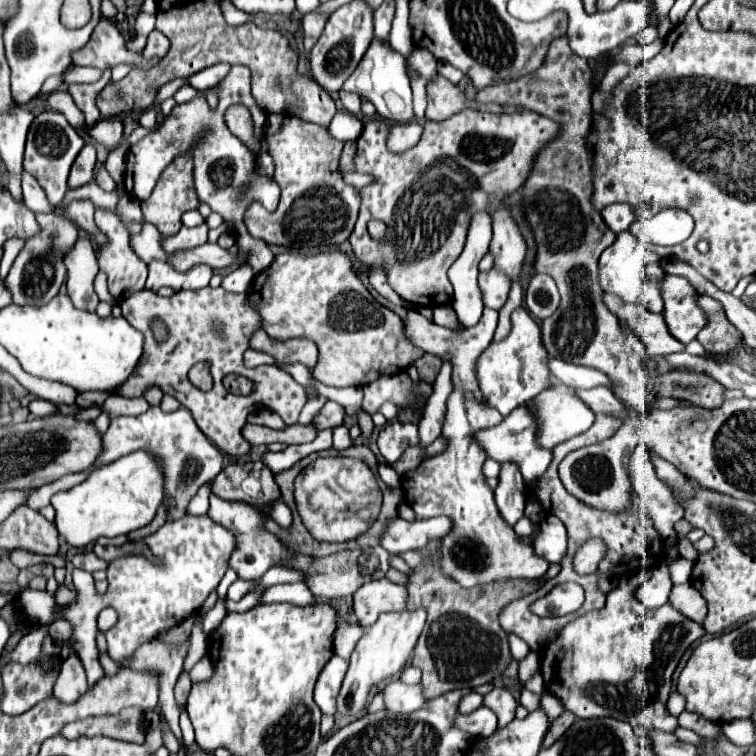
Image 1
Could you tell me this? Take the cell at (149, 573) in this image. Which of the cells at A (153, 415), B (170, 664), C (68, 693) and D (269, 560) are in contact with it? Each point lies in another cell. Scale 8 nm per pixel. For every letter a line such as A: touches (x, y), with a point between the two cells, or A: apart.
A: touches (176, 519)
B: touches (138, 649)
C: touches (78, 655)
D: touches (230, 531)

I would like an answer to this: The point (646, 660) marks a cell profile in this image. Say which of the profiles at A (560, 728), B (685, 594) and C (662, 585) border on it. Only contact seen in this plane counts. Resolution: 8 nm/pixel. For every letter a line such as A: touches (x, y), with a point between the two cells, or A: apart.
A: touches (572, 712)
B: touches (683, 614)
C: touches (642, 602)

